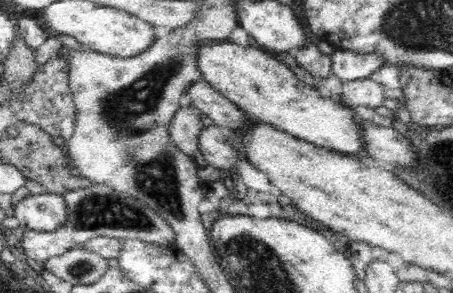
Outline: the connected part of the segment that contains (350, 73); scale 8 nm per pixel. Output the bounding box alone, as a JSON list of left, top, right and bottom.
[331,50,392,82]

